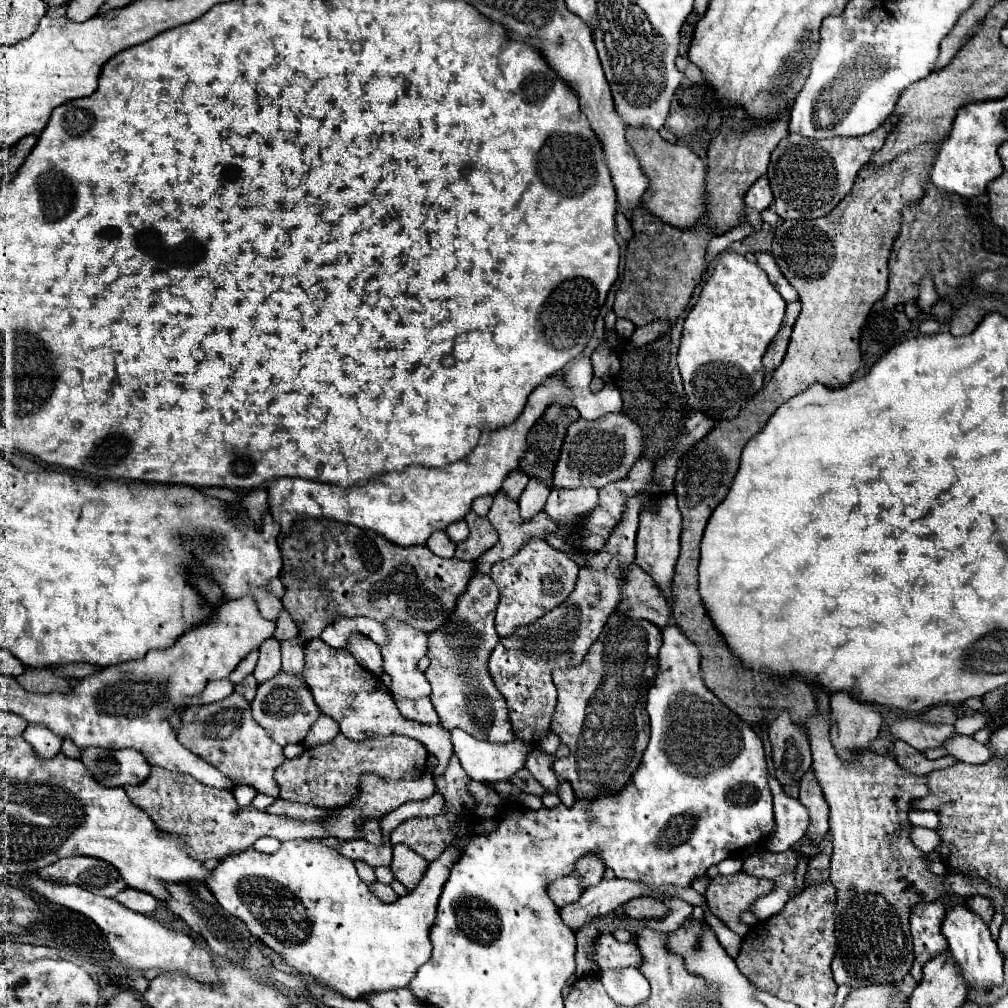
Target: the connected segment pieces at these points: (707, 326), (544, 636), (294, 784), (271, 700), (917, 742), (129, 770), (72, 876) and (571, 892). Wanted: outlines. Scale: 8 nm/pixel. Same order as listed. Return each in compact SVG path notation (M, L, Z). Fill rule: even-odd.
M735 252L719 256L697 304L685 318L677 354L683 386L695 410L707 412L713 420L733 418L759 392L765 378L761 358L781 328L783 312L785 300L757 264Z
M641 498L629 500L625 520L613 530L609 548L605 548L605 552L597 552L593 560L589 560L589 566L581 568L573 594L569 594L563 604L547 612L537 622L519 628L511 638L501 640L489 656L489 674L497 690L507 700L513 732L517 738L533 746L539 744L539 740L549 732L549 722L557 702L557 690L551 680L553 668L579 664L593 640L597 640L607 616L619 606L625 570L635 560L639 500Z
M337 734L331 742L307 748L301 756L285 760L277 772L275 780L279 784L279 796L291 802L303 802L319 808L341 808L357 796L359 776L363 772L375 772L387 780L417 778L425 772L427 750L413 738L407 736L385 736L369 740L349 740Z
M279 672L275 678L263 682L257 690L255 700L251 702L253 718L265 728L265 732L279 744L299 744L307 736L309 726L319 718L319 708L313 702L313 696L305 684L297 684L293 676L285 676L285 672Z
M901 718L891 724L891 736L911 744L915 750L925 752L929 748L943 746L957 732L947 724L929 724L915 718Z
M85 748L81 752L81 762L93 774L93 778L107 786L127 786L141 784L149 776L149 762L137 750L105 750L105 748Z
M71 856L59 858L51 866L39 872L43 878L51 878L63 884L79 884L93 894L115 898L121 890L125 890L125 880L117 874L109 862L89 856Z
M573 872L573 874L567 874L567 876L561 876L559 880L555 880L553 884L549 884L547 888L547 894L549 898L555 902L557 908L563 908L567 904L573 904L579 900L583 888L581 888L581 878Z

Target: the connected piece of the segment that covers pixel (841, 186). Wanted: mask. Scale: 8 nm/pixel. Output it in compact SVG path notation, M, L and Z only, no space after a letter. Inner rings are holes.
M893 118L881 124L875 132L857 138L827 138L809 140L799 134L789 134L773 150L769 164L769 182L775 196L775 212L787 220L821 218L829 214L853 188L855 176L863 164L867 164L875 152L881 150L889 132L897 126Z

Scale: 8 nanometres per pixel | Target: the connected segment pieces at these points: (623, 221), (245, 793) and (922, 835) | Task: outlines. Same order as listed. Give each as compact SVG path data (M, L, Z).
M617 212L616 214L617 231L622 235L624 240L629 240L633 236L630 221L624 216L623 213Z
M235 786L235 788L233 788L233 794L235 794L235 800L237 800L237 804L239 804L241 808L251 806L251 802L253 802L253 798L255 798L253 788L249 788L249 786Z
M913 826L913 830L911 830L911 840L913 840L913 844L915 844L921 852L925 852L925 854L933 852L933 850L941 844L941 838L939 838L939 834L937 834L935 830L919 828L919 826Z

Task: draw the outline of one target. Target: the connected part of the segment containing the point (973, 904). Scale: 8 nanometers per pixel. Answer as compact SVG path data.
M973 896L967 900L967 908L971 908L971 912L975 912L977 916L981 916L981 920L989 926L991 918L993 918L993 904L989 898L981 898L981 896Z

